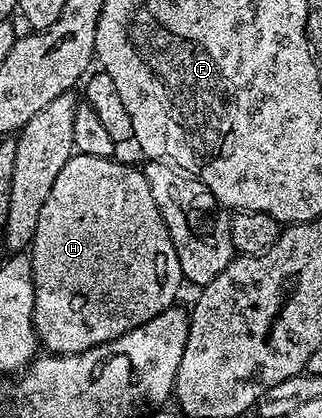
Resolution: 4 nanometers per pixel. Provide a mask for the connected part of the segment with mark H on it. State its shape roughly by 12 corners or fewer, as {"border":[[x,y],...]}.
{"border":[[77,153],[31,244],[38,342],[82,353],[183,286],[140,168]]}

